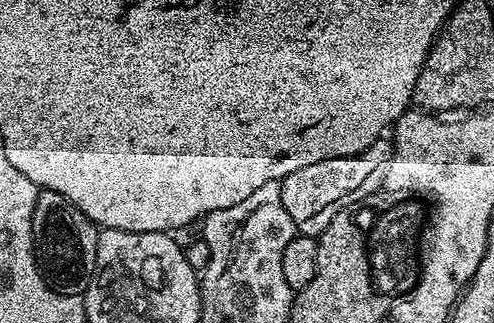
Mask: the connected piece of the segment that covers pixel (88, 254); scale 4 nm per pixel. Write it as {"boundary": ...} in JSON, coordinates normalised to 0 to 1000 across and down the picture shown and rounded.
{"boundary":[[[77,588],[67,663],[67,777],[99,885],[128,913],[170,916],[192,845],[198,706],[128,598]]]}

